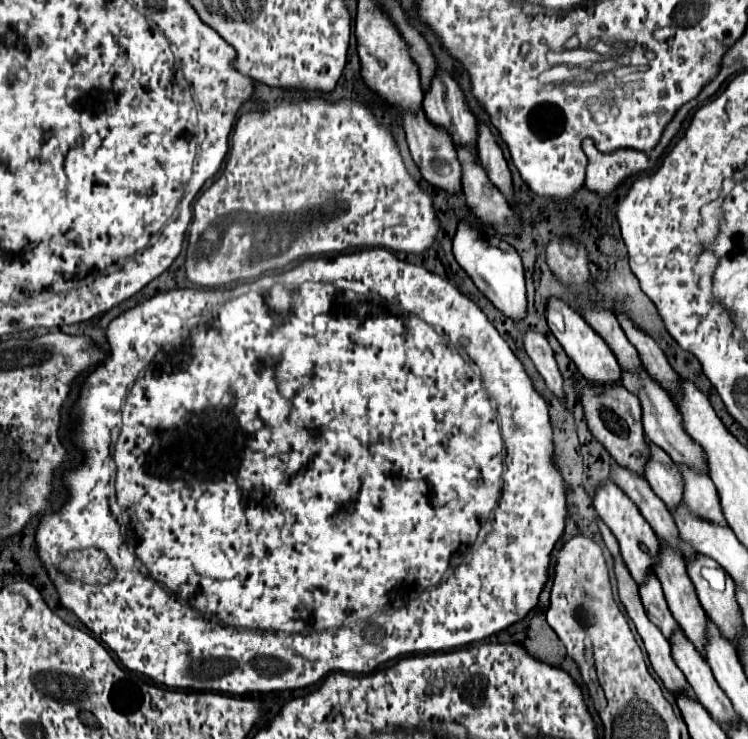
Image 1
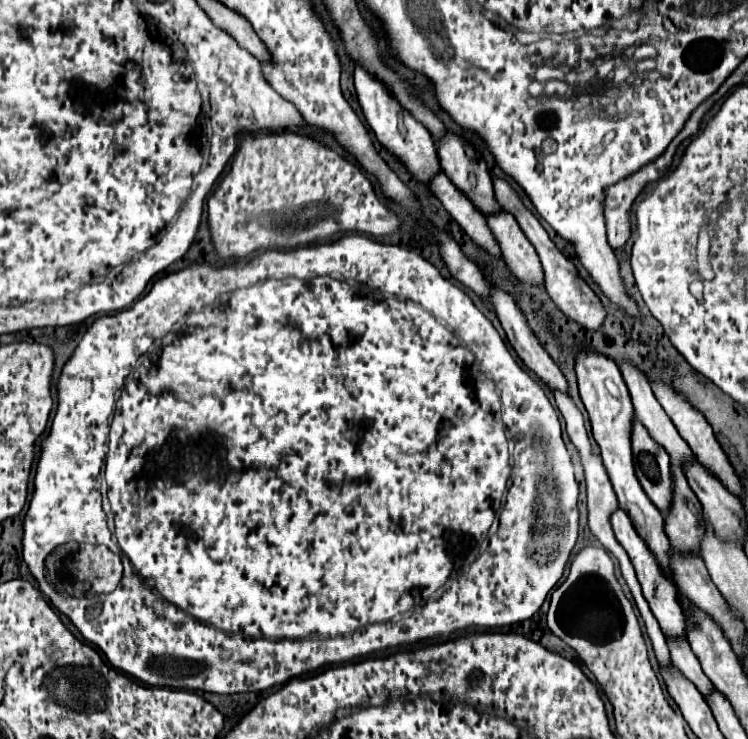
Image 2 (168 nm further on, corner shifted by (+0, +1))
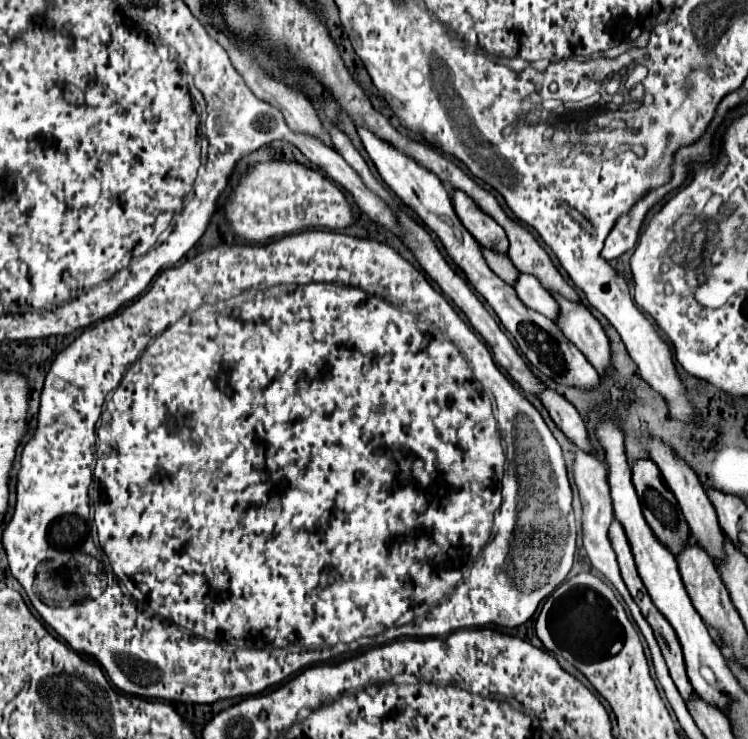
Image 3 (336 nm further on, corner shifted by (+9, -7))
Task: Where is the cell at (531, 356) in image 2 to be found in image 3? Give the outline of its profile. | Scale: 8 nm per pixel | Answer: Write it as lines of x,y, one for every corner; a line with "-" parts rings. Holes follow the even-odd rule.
544,386
540,392
538,392
538,398
540,402
544,404
544,408
548,410
550,418
554,420
554,424
578,446
582,446
582,450
586,452
592,452
592,446
588,442
588,434
586,434
586,426
580,418
580,414
576,412
576,408
562,396
558,394
556,390

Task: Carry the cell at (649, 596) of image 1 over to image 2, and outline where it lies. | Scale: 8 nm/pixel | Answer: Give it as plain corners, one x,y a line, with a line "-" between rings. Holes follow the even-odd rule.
667,640
669,650
671,650
671,660
673,666
695,684
695,688
707,698
707,692
711,692
713,684
711,680
703,674
701,664
697,660
697,656
691,652
691,646
687,644
687,640

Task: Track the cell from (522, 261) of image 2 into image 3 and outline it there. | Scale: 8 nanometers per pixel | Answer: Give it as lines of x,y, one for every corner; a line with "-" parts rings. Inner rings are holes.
520,272
516,282
514,282
514,290
526,306
534,308
536,312
542,312
546,318
554,320
554,316
558,314
556,300
550,296
550,292
534,276

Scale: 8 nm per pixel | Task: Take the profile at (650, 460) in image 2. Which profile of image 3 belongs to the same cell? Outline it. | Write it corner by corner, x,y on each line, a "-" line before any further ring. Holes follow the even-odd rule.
648,458
634,460
634,464
632,464
632,484
636,488
636,494
638,494
640,504
642,504
644,518
650,524
652,532
658,536
658,540
662,540
674,552
674,548
678,548
678,544
682,544
682,536
686,536
688,524
686,524
686,520
684,520
684,516
678,508
678,502
676,502
674,494
670,492
670,488
662,480
662,474
660,474
658,466

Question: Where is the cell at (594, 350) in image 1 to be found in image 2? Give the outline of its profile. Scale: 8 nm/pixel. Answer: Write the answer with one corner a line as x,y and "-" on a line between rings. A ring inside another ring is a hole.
593,350
581,352
581,356
577,356
575,368
577,368
581,400
589,412
589,420
593,426
593,438
597,440
597,444
601,448
601,458
603,458
609,478
611,478
611,484
615,488
615,494
619,498
619,508
625,508
637,534
649,546
653,556
659,560
659,566
663,568
663,572
667,572
667,576
671,580
671,564
667,564
667,548
671,544
667,540
667,534
663,532
663,514
647,498
645,490
641,488
641,484
635,476
635,462
633,462
633,452
631,452
631,428
633,428
635,412
633,412
631,396
623,382
623,376
613,360
609,360
607,356
595,354

